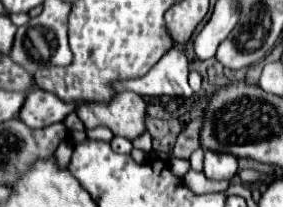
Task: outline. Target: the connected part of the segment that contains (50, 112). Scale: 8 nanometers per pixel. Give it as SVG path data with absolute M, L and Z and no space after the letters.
M35 87L29 91L23 103L23 123L27 123L29 127L47 127L63 121L73 111L73 101L63 101L57 95Z

